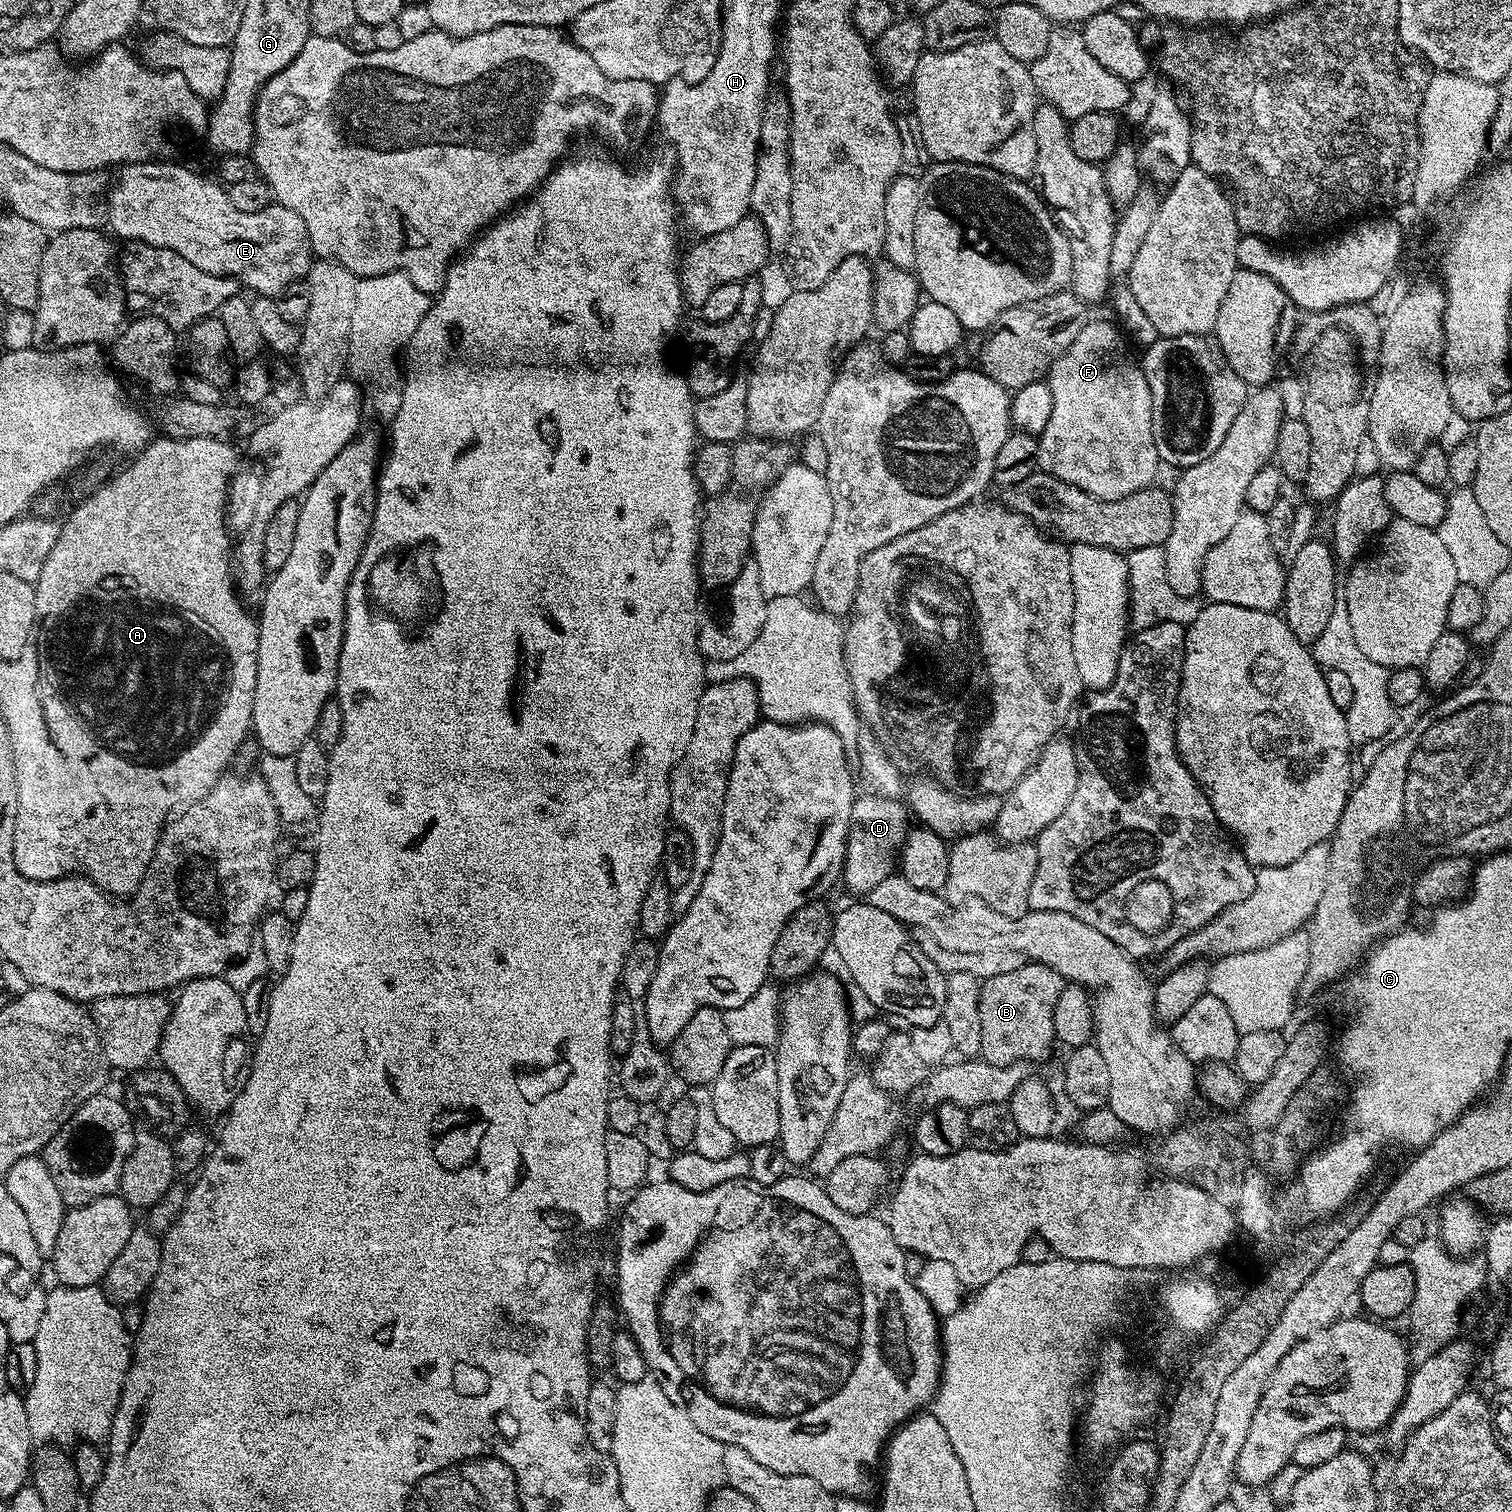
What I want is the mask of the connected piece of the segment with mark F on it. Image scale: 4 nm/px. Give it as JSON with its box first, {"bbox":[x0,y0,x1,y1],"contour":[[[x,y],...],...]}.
{"bbox":[1036,319,1158,500],"contour":[[[1093,319],[1074,338],[1072,345],[1059,356],[1052,364],[1052,371],[1046,377],[1046,383],[1050,386],[1050,394],[1053,398],[1053,406],[1050,410],[1050,422],[1046,422],[1046,430],[1040,433],[1038,439],[1040,449],[1036,455],[1039,471],[1048,472],[1051,476],[1057,476],[1059,480],[1070,482],[1082,490],[1089,492],[1092,496],[1097,496],[1100,500],[1120,500],[1123,496],[1134,494],[1140,488],[1147,488],[1153,483],[1156,476],[1156,464],[1158,457],[1154,446],[1154,434],[1152,433],[1152,399],[1150,398],[1150,386],[1144,376],[1143,367],[1136,364],[1128,357],[1128,348],[1125,337],[1121,329],[1115,323],[1107,324],[1104,320]]]}

